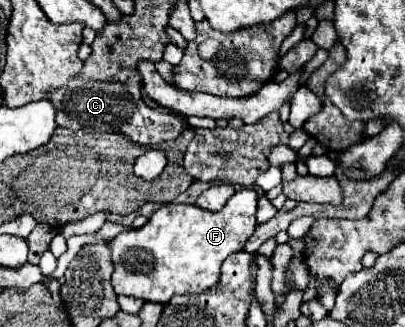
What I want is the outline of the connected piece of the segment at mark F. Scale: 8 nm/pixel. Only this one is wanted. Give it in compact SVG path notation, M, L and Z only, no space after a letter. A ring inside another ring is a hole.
M244 188L234 192L234 196L226 202L226 206L220 212L206 212L204 208L186 204L160 206L142 228L122 232L110 240L112 250L110 258L114 264L112 272L114 292L122 296L142 298L146 302L166 304L174 294L198 294L204 292L206 288L212 288L218 282L222 262L230 254L244 250L244 244L252 236L256 228L256 202L258 202L256 192L252 188Z

